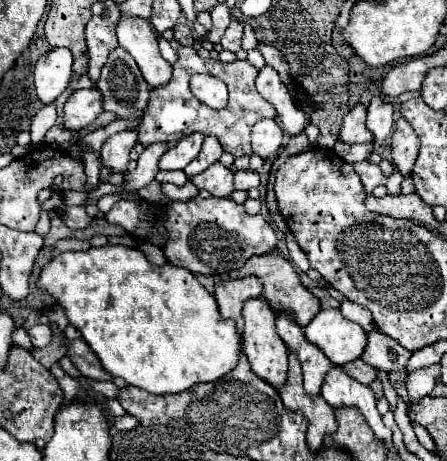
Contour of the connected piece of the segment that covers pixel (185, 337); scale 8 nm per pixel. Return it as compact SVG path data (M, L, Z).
M105 245L105 247L91 247L87 251L67 251L67 253L61 253L57 255L55 259L51 259L39 279L37 279L37 287L45 293L49 293L51 297L57 299L57 303L63 307L69 323L73 327L77 327L83 335L83 339L87 341L87 345L95 351L95 355L99 357L103 369L107 373L111 373L113 377L121 377L125 379L129 385L133 387L141 387L153 395L167 395L167 393L181 393L185 389L189 389L191 385L195 383L207 383L207 381L215 381L219 377L223 377L225 373L229 373L235 365L237 365L237 357L241 353L241 339L237 337L237 329L235 329L235 323L229 321L229 319L223 319L219 315L219 309L217 309L217 303L215 303L215 297L197 281L197 277L193 273L189 273L187 269L183 267L173 267L173 265L163 265L163 267L157 267L153 265L145 255L143 251L135 249L135 247L125 247L125 245Z

